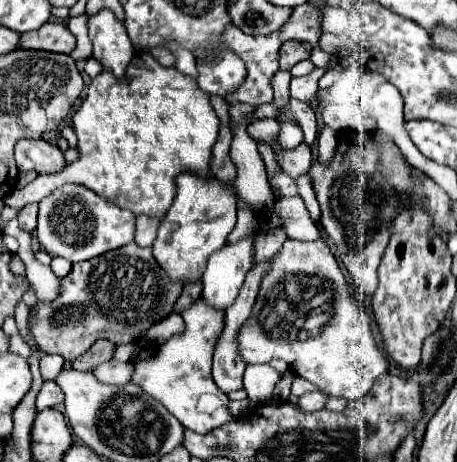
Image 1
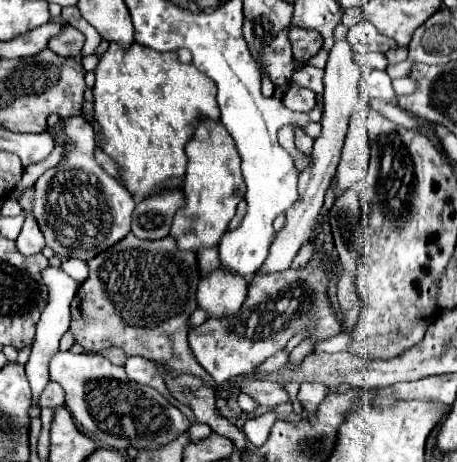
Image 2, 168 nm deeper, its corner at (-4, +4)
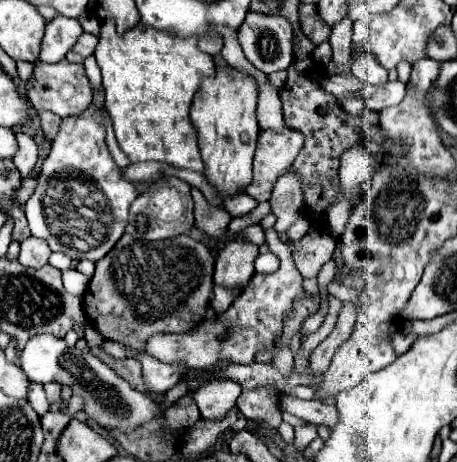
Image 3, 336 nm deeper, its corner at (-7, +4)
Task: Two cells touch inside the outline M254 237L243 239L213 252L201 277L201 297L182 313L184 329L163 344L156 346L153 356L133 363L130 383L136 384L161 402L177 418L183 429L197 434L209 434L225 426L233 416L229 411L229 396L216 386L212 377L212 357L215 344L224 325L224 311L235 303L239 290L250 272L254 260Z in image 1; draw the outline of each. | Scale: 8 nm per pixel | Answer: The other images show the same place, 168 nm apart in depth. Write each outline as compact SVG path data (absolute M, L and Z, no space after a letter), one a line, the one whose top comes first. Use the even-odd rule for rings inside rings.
M254 237L243 239L213 252L201 277L200 300L220 312L235 303L254 260Z
M198 299L190 308L184 309L182 317L184 329L180 333L156 346L150 358L133 363L130 383L136 384L145 394L161 402L177 418L183 429L205 435L233 419L229 411L229 396L216 386L212 377L212 357L223 329L224 312Z

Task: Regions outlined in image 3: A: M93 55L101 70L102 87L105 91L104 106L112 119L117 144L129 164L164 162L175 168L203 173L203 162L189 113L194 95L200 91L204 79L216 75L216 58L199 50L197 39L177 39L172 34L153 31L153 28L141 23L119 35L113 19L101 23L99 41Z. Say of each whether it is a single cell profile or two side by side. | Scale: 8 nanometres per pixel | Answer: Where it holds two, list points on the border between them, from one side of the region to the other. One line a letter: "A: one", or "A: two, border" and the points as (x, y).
A: one

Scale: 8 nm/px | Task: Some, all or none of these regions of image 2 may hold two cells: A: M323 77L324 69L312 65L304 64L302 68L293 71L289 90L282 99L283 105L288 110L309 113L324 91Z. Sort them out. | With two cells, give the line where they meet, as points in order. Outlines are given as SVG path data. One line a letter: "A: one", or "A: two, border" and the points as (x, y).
A: two, border (290, 84), (293, 83), (307, 87), (318, 96)

